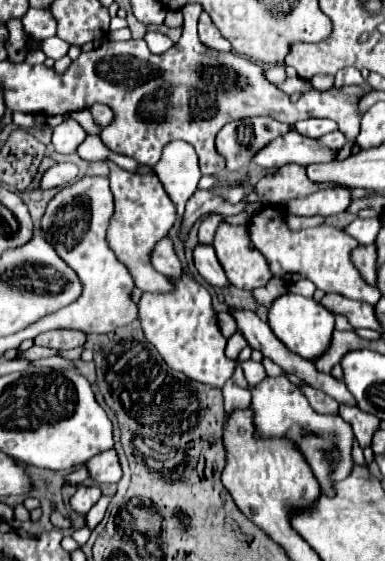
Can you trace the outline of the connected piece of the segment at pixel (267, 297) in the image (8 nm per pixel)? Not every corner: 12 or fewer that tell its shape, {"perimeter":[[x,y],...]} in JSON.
{"perimeter":[[273,278],[253,292],[259,304],[271,306],[287,292],[281,278]]}

